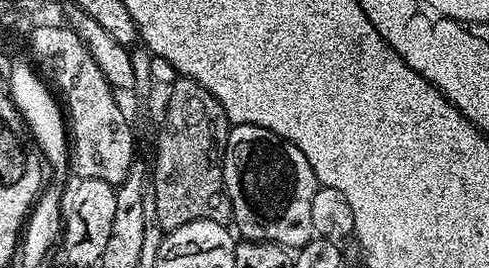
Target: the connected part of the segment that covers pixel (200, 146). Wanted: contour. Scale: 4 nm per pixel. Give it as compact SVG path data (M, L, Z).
M179 76L178 82L173 82L171 99L168 101L166 118L160 124L158 133L158 150L154 153L154 169L152 165L152 217L158 220L162 231L169 231L176 227L184 227L184 223L193 221L231 220L229 195L226 193L224 175L222 174L223 146L227 139L231 124L226 118L224 107L200 83L192 79Z

